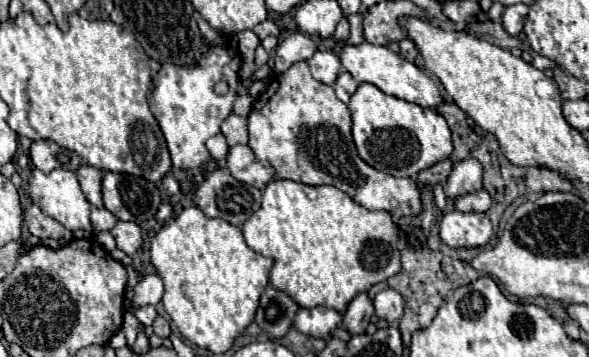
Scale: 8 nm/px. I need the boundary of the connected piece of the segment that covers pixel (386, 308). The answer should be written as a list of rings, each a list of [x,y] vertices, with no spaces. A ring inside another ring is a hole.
[[[387,288],[387,290],[381,290],[375,298],[373,298],[373,304],[375,304],[375,314],[387,322],[397,322],[401,320],[403,316],[403,310],[405,310],[405,298],[393,290],[393,288]]]

